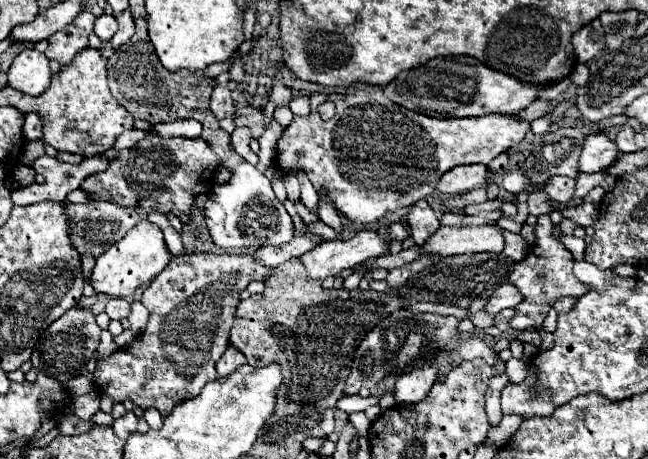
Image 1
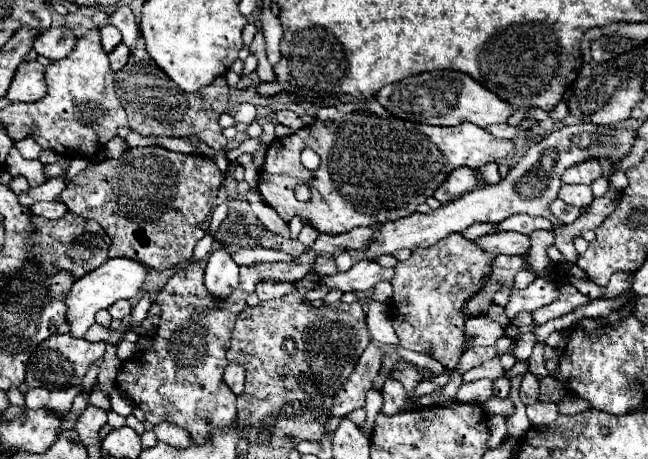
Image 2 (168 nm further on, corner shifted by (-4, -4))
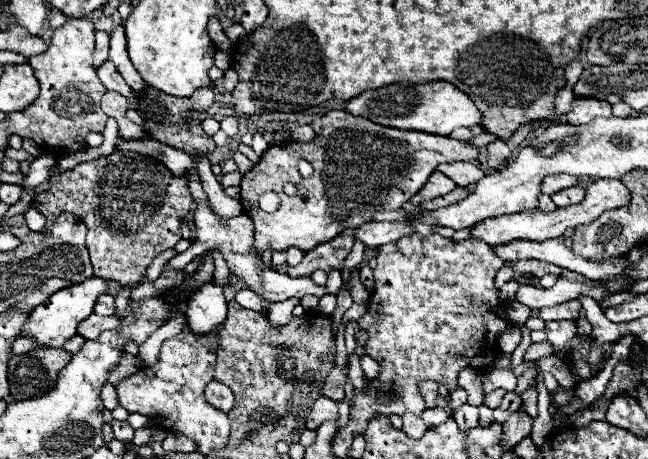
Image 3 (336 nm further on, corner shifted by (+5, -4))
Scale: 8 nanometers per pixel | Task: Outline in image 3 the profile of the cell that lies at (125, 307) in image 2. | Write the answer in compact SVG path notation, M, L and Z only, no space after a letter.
M111 294L99 296L99 300L95 304L95 314L99 314L99 316L113 316L115 314L115 298Z

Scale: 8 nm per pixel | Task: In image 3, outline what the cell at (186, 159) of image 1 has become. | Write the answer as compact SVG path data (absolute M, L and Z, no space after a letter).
M115 150L109 156L83 162L65 174L49 180L49 190L35 196L33 206L47 218L43 230L49 230L63 212L79 214L87 224L87 248L95 276L133 284L145 280L153 258L181 240L179 218L195 210L185 176L167 172L165 164L137 152Z

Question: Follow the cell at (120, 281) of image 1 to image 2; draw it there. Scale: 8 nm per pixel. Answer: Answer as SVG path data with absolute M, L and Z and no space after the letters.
M112 258L112 260L106 260L100 268L96 268L96 272L90 272L88 276L82 276L80 280L76 280L72 290L64 298L66 322L70 324L68 334L74 336L74 338L82 338L84 332L94 324L94 314L98 310L104 310L104 308L112 306L116 300L134 298L144 284L146 272L148 272L148 268L144 268L142 264L136 264L136 260Z

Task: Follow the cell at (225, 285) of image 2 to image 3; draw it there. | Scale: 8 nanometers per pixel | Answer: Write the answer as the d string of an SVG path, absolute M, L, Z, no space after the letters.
M207 282L189 298L187 304L189 308L185 316L195 334L207 334L223 326L227 316L227 300L223 294L223 286Z

